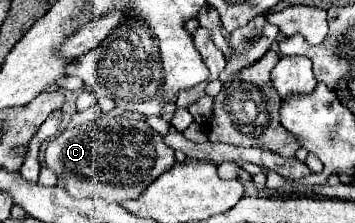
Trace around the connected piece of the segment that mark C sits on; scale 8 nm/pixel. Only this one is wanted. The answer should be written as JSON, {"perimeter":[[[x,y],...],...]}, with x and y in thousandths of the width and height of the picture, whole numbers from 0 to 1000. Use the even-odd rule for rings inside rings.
{"perimeter":[[[304,529],[287,547],[248,547],[186,574],[152,610],[130,655],[130,744],[163,789],[163,834],[208,888],[254,879],[254,798],[304,834],[304,897],[327,897],[321,843],[406,852],[445,789],[496,735],[490,673],[468,655],[456,610],[434,592],[406,538],[383,529]]]}

